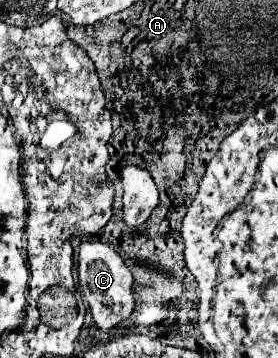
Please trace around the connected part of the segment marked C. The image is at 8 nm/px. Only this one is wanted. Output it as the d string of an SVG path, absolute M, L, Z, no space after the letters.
M86 240L80 244L80 262L78 262L78 274L80 274L80 288L84 298L88 300L94 326L100 332L110 332L118 324L122 324L132 312L134 312L134 296L132 296L132 272L126 268L120 254L110 248L108 244L102 244L98 240Z

